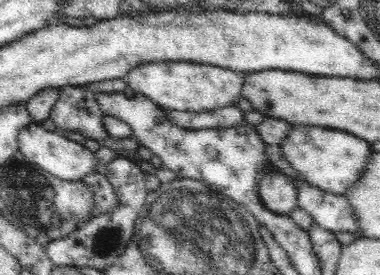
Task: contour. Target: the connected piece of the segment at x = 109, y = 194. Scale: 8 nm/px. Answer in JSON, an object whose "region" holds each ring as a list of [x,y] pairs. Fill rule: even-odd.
{"region":[[[90,173],[81,178],[81,183],[87,186],[93,194],[93,205],[83,222],[88,222],[100,214],[114,212],[118,208],[118,195],[114,193],[112,183],[101,173]]]}

